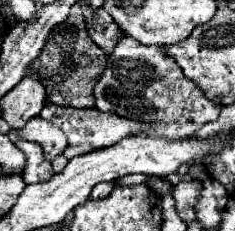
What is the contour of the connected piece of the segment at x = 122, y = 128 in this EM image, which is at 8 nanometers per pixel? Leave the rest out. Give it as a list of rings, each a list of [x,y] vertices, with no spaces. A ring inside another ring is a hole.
[[[46,104],[40,112],[40,116],[52,124],[56,124],[68,138],[68,146],[64,150],[64,156],[76,158],[76,156],[84,156],[92,150],[100,150],[100,148],[108,148],[116,142],[120,142],[126,136],[134,136],[134,134],[144,134],[148,128],[154,128],[152,122],[138,122],[134,118],[124,118],[118,114],[110,114],[110,112],[100,112],[98,108],[70,108],[70,106],[54,106],[54,104]]]

